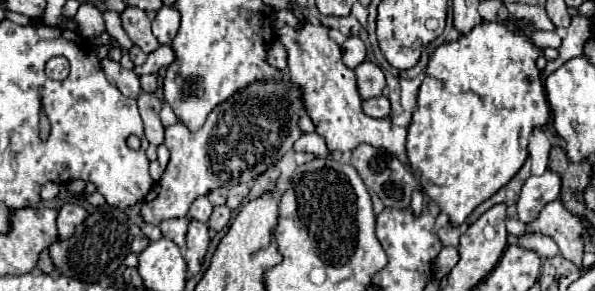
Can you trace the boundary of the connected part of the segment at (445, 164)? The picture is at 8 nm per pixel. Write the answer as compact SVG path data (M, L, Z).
M503 20L503 22L481 22L477 24L469 34L459 36L459 40L455 42L445 42L443 46L435 48L429 56L429 64L425 70L425 78L421 82L419 88L419 96L417 96L417 104L419 108L413 114L413 120L409 124L409 134L407 134L407 156L409 156L409 164L411 168L415 168L419 172L419 180L423 184L425 194L441 208L449 214L451 224L459 226L481 202L485 202L487 198L491 198L501 186L505 186L523 166L523 162L527 160L527 142L529 136L535 128L547 126L549 122L549 106L547 106L547 98L545 98L545 88L541 84L541 70L537 68L537 58L541 56L541 48L537 48L531 40L531 32L521 26L517 20Z

